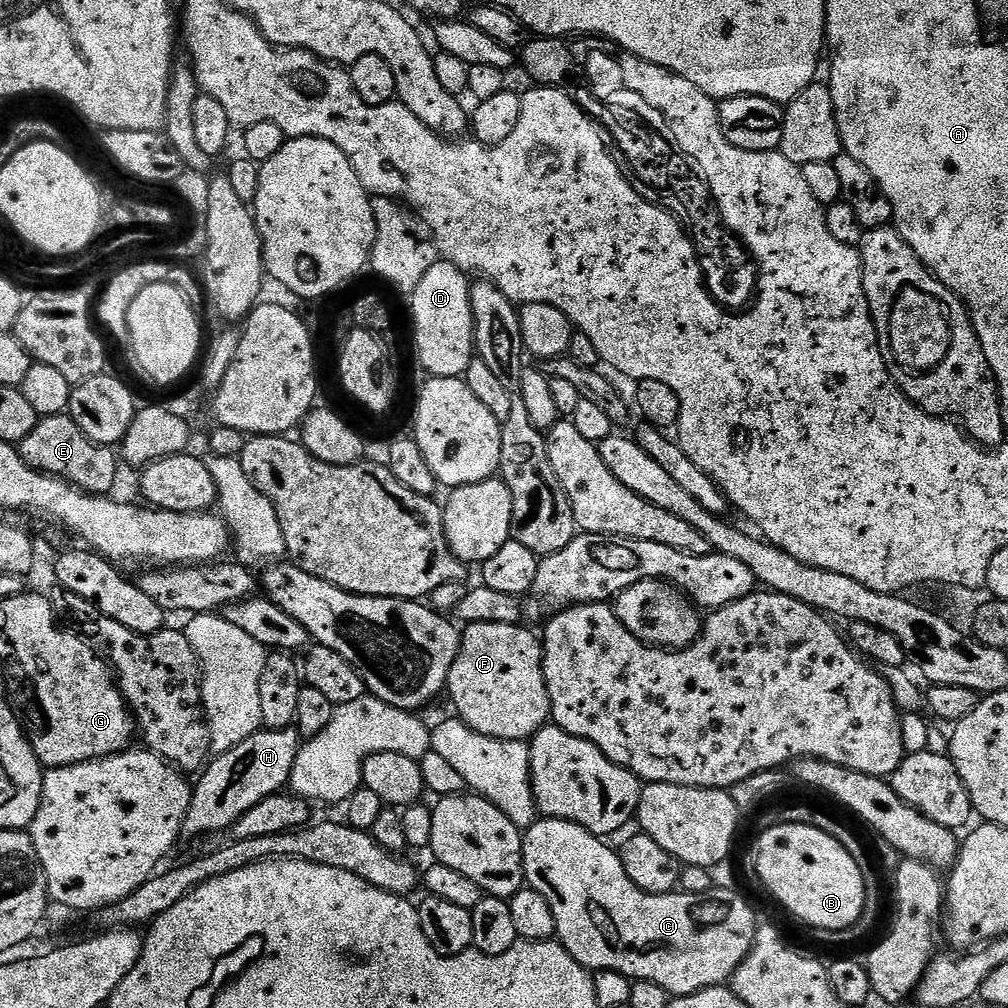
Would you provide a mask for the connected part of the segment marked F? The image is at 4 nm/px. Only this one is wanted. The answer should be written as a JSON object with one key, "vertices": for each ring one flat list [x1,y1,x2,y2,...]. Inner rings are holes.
{"vertices":[[469,624,463,629,460,637,460,649,456,655,456,660,452,663,452,668,448,672,448,683,446,685,447,695,452,695,452,704,456,707,455,715,468,724,475,732,490,738,499,740,523,740,535,736,539,728,543,728,549,723,552,703,548,697,548,687,544,681,544,650,541,641,534,633,528,629,528,626,518,624]]}

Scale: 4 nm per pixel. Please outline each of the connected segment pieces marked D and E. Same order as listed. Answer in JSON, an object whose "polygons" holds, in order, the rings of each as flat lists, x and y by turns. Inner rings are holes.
{"polygons":[[[440,258,422,282,411,292,412,332,416,335,416,356,422,367,433,376,459,376,467,373,474,359,472,343,472,307,470,306,470,280,449,260]],[[69,414,39,417,34,430,30,430,26,438,22,438,18,451,20,457,35,472,57,476,58,479,73,484,75,488,81,488,92,496,107,497,111,493,108,491,116,484,116,475,119,474,120,468,122,469,117,449,92,442]]]}

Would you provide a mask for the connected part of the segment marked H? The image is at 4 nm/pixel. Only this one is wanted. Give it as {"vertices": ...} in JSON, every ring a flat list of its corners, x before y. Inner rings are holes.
{"vertices":[[295,727,273,728,255,732,238,746,221,751,217,755,220,757,216,761,213,759,199,773,200,781,195,781,190,810,184,819,183,835,187,837,208,836,211,832,227,833,232,823,246,814,246,810,287,789,301,743,302,737]]}

